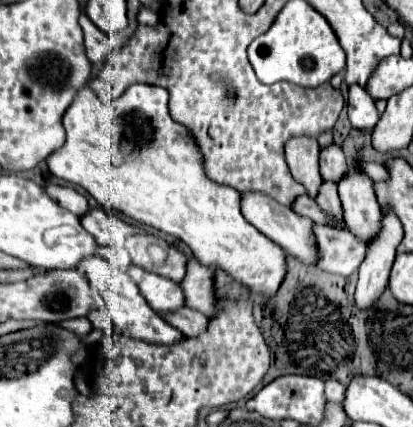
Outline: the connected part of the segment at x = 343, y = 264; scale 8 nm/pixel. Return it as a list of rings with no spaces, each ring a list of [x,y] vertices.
[[[314,225],[314,245],[318,249],[316,265],[322,271],[348,277],[358,271],[366,253],[366,243],[354,237],[350,231],[332,229],[326,225]]]

